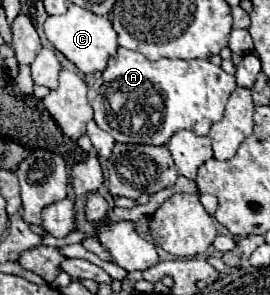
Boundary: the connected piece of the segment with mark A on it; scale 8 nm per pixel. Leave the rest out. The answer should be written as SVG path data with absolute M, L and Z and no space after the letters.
M119 48L115 56L109 58L107 70L95 80L89 88L89 104L95 112L95 122L109 132L117 142L131 144L167 144L177 130L191 130L199 136L209 134L211 126L221 120L229 94L235 88L235 76L227 74L221 66L215 66L211 60L167 60L157 62L147 60L141 52Z

